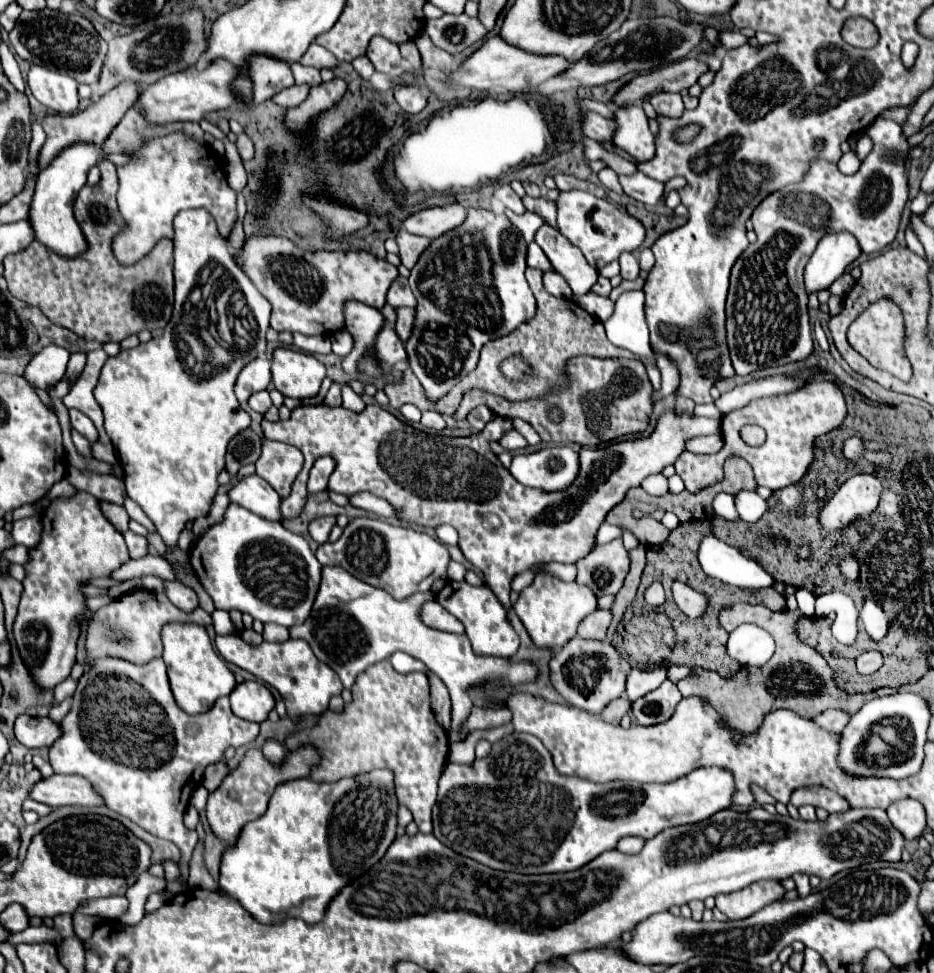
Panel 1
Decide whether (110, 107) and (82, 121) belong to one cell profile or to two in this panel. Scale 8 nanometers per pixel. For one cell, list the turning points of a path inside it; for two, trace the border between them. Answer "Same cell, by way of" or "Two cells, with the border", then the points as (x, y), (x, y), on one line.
Same cell, by way of (96, 111)

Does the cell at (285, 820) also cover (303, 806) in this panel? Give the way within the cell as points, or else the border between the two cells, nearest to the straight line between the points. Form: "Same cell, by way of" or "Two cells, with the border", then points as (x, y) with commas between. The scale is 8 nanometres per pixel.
Same cell, by way of (293, 810)

